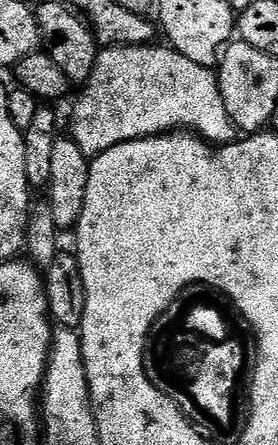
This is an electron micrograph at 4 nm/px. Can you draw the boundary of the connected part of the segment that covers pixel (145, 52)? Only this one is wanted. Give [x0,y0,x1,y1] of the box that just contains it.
[69,43,237,159]

